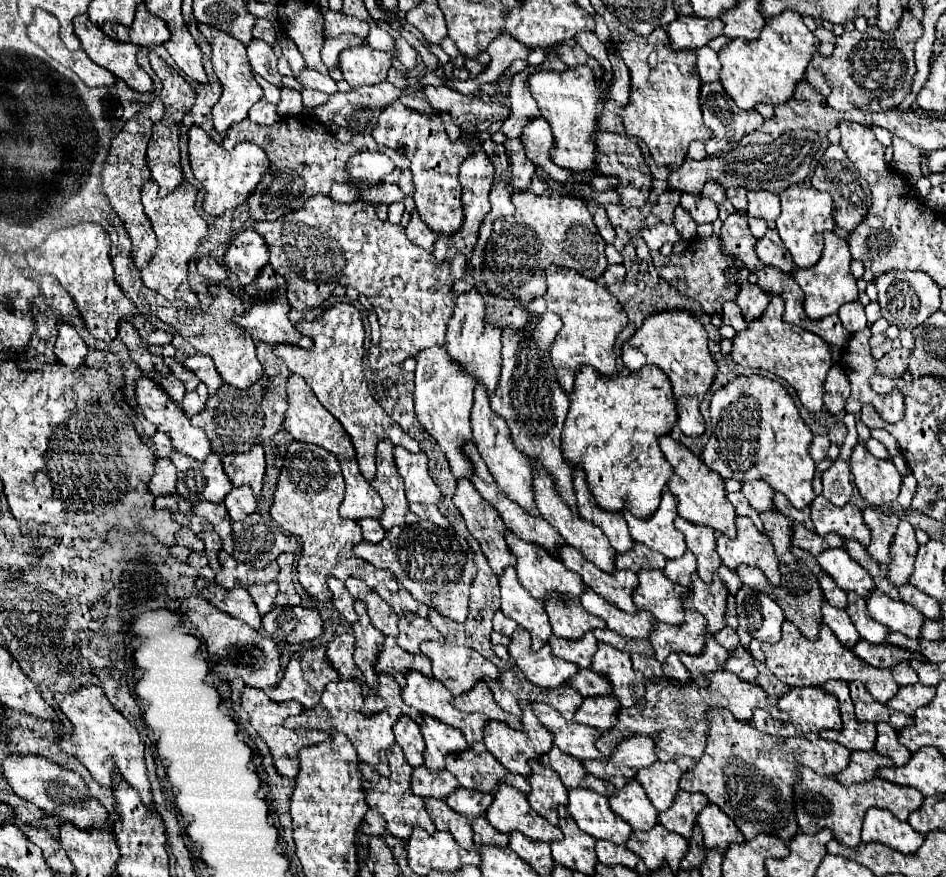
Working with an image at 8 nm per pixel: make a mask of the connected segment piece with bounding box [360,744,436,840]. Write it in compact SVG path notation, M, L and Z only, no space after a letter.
M392 744L388 748L388 762L390 762L390 778L382 778L376 768L372 768L370 764L360 762L360 770L362 770L362 788L366 794L366 802L372 810L376 810L384 820L386 820L386 828L398 838L398 840L408 840L412 836L412 830L416 826L424 828L428 834L436 832L434 822L430 820L426 808L424 808L424 798L416 796L410 790L410 776L412 776L412 766L406 762L402 748L398 744Z

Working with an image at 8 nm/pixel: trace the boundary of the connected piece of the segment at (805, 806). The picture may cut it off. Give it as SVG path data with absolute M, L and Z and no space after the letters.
M800 768L800 776L802 776L802 784L798 784L798 790L794 794L800 830L806 834L816 834L822 828L830 828L834 830L836 840L850 848L856 848L862 842L860 830L868 808L890 810L898 820L906 822L908 816L924 804L924 796L918 790L910 786L894 786L880 778L876 778L874 782L866 782L862 786L842 786L838 780L820 776L810 768Z

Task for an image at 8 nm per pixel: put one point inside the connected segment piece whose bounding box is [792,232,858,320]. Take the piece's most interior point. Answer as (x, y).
(826, 286)

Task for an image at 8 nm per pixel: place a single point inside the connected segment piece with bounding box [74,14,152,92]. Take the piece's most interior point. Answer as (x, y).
(120, 59)

